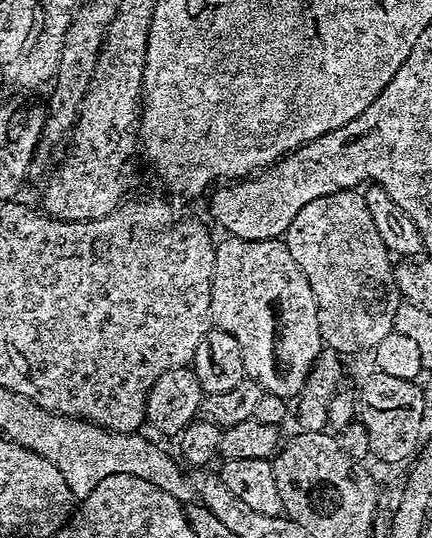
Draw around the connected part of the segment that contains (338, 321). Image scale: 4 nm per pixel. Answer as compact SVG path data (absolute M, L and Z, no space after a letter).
M346 189L333 195L321 195L313 203L305 203L297 214L297 219L289 223L285 234L285 244L289 255L297 259L297 267L305 271L309 287L317 299L317 319L323 336L323 344L341 355L373 351L383 339L395 332L397 307L401 303L399 288L395 282L393 254L385 247L369 207L365 207L362 192Z

